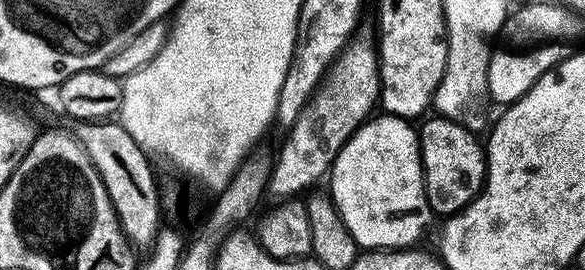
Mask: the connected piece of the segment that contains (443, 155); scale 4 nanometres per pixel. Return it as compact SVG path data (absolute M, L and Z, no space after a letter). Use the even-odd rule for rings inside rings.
M424 120L423 127L420 126L419 163L423 165L421 175L426 183L427 202L432 212L449 219L462 213L483 192L487 180L486 148L467 128L451 120L434 120Z

